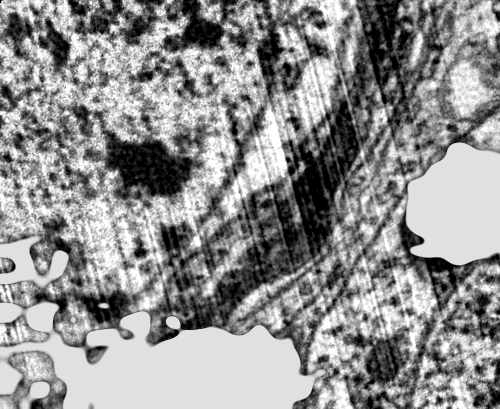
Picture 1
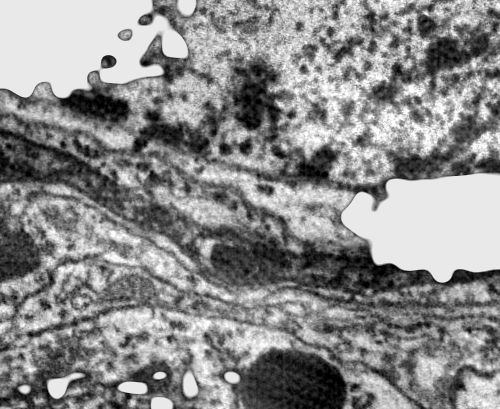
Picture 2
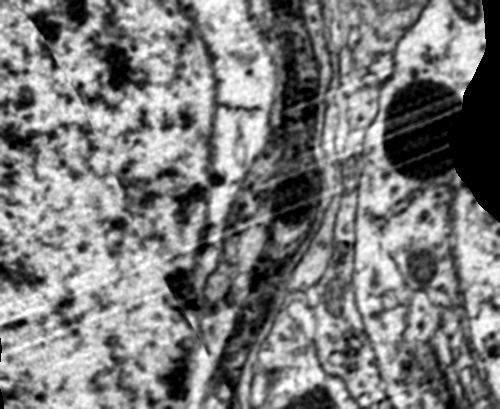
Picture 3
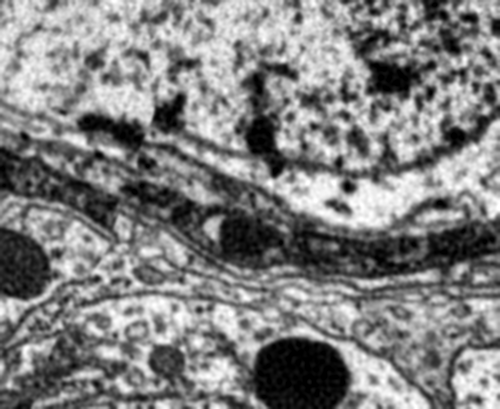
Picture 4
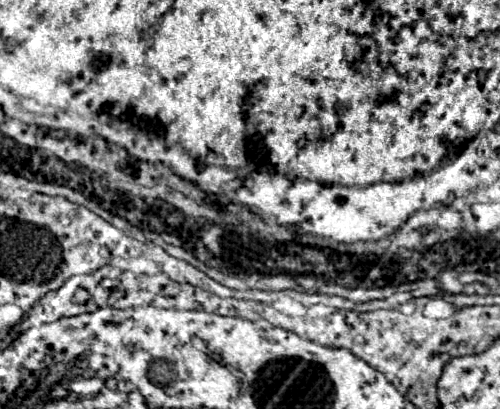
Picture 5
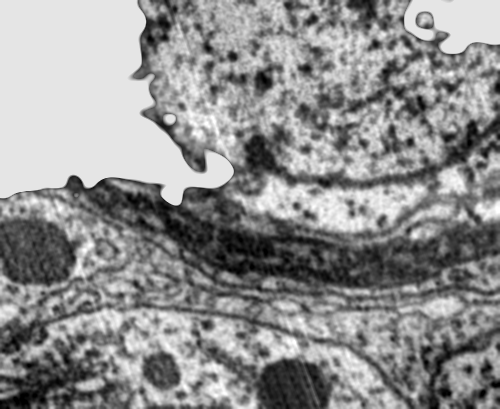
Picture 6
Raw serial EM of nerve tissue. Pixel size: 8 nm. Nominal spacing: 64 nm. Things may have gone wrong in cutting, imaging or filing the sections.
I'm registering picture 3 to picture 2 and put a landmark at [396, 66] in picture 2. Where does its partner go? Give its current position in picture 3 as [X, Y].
[90, 58]

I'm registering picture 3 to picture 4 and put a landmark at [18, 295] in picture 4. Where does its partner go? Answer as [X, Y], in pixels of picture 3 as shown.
[339, 408]

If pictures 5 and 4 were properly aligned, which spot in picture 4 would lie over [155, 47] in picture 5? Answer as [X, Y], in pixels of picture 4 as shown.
[148, 61]

